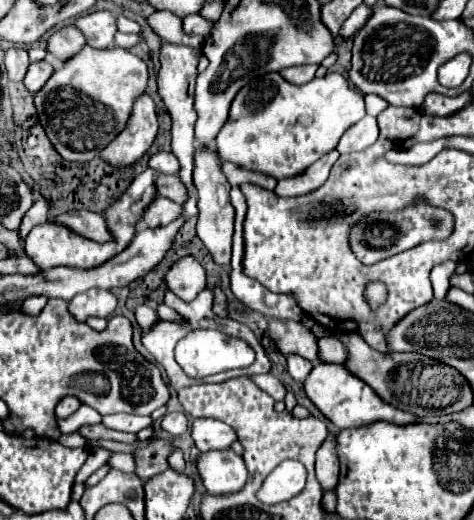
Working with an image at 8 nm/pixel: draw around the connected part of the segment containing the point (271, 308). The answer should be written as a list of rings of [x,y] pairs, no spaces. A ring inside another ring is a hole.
[[[232,187],[230,191],[230,199],[232,199],[232,205],[236,209],[236,231],[234,231],[234,247],[232,247],[232,271],[230,271],[230,289],[232,293],[236,295],[236,299],[240,299],[240,303],[244,303],[244,307],[268,317],[268,319],[278,319],[278,321],[298,321],[298,307],[296,307],[296,301],[292,301],[292,297],[288,295],[276,295],[272,291],[268,291],[262,283],[258,283],[256,279],[250,279],[250,277],[244,277],[242,269],[240,269],[240,261],[242,261],[242,253],[244,253],[244,247],[242,247],[242,221],[246,217],[246,201],[244,201],[244,195],[240,193],[240,187]]]

